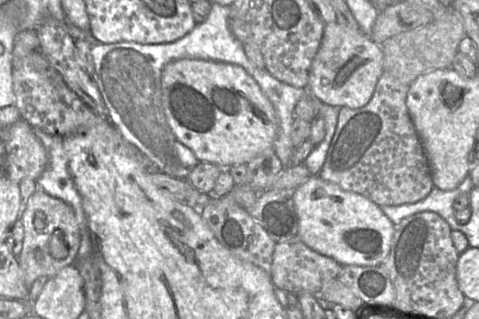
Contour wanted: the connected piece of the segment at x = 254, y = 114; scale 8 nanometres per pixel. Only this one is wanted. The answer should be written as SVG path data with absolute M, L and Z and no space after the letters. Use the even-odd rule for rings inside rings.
M185 58L171 61L165 65L161 73L161 101L167 124L173 135L181 144L193 152L198 162L213 163L218 167L232 167L242 164L246 165L261 152L269 148L274 148L274 142L278 130L276 111L257 82L241 66L201 59Z

